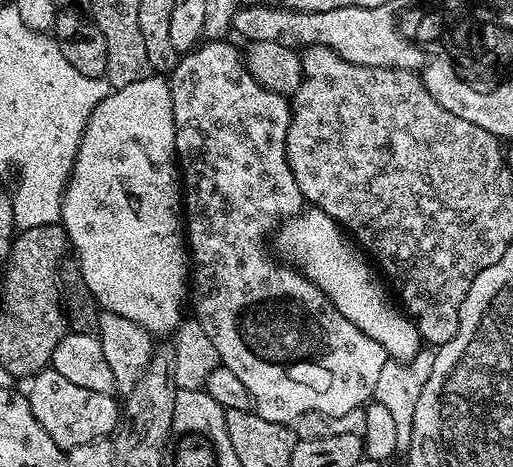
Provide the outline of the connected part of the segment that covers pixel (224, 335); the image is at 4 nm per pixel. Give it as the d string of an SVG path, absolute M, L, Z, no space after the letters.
M208 40L197 45L196 49L187 51L177 61L170 75L172 111L176 125L176 156L182 171L182 210L186 215L186 245L190 255L190 310L192 306L191 313L202 324L202 328L206 328L206 336L210 336L214 348L218 348L220 365L230 368L230 372L234 372L234 376L242 380L246 392L250 392L255 413L261 414L266 420L285 424L295 423L296 418L306 412L346 416L346 412L361 409L373 397L378 376L382 373L383 365L390 359L382 344L378 344L378 340L370 340L366 332L354 328L354 324L350 324L350 320L346 320L346 316L342 316L342 312L334 308L331 300L305 274L291 265L279 266L264 251L260 238L266 237L268 233L269 237L281 225L285 215L302 210L306 204L298 183L294 181L294 172L290 172L290 164L286 160L286 132L290 128L292 108L285 95L262 88L262 84L258 84L254 76L250 76L241 51L236 51L228 42L230 41Z

